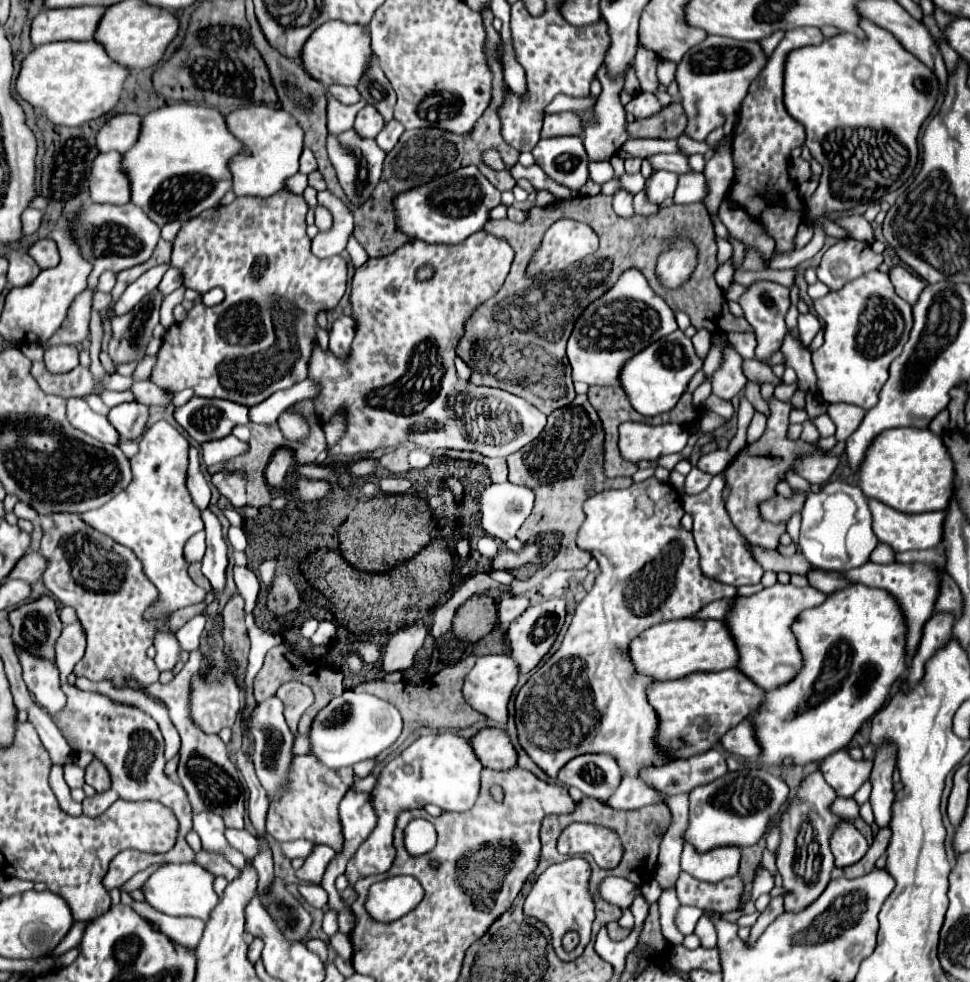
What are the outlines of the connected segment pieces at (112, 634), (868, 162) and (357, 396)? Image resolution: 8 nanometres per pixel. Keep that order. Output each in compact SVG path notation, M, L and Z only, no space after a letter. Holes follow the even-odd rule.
M56 514L40 520L44 530L40 554L48 562L42 580L54 598L78 612L78 620L86 630L86 654L76 664L74 674L92 682L110 680L116 688L130 688L130 680L136 680L140 688L154 684L160 674L154 660L146 656L146 650L152 646L156 628L142 614L154 604L158 594L154 584L142 574L142 564L134 552L122 546L118 554L116 542L94 534L78 514Z
M862 20L860 22L860 28L864 32L864 40L860 40L856 34L852 32L842 32L842 34L836 34L832 38L826 38L822 44L818 46L804 46L804 48L796 48L792 52L788 52L786 56L786 62L784 62L784 106L788 110L788 114L802 122L802 126L806 128L806 146L812 154L812 158L822 164L824 172L822 172L822 178L820 178L820 186L818 190L812 194L812 200L806 202L808 206L808 218L810 220L816 220L828 212L842 212L842 210L852 210L854 206L858 204L866 204L866 202L872 202L872 200L878 200L882 198L884 194L892 192L892 190L898 190L908 178L910 174L914 172L916 168L916 162L918 162L918 144L916 144L916 138L918 138L918 132L920 132L920 126L922 122L926 120L926 116L932 112L934 104L936 104L936 98L940 94L940 86L938 86L938 78L934 76L932 70L928 70L922 62L918 62L918 58L914 58L908 50L902 48L902 44L884 28L872 24L870 20Z
M480 230L456 246L406 242L390 256L370 258L356 268L350 295L352 319L356 320L356 338L348 360L340 360L330 350L322 350L314 342L312 356L308 360L308 378L320 384L320 392L312 398L314 416L320 424L328 422L336 414L344 414L346 432L334 444L328 446L330 456L338 454L368 454L378 448L396 448L402 442L414 442L420 448L454 448L472 450L490 458L506 458L518 452L540 436L546 426L546 416L528 404L526 400L490 386L476 386L456 376L456 346L464 336L466 320L472 312L492 298L504 284L514 258L512 246L504 238L496 238L486 230ZM430 264L436 274L428 282L418 282L416 268Z

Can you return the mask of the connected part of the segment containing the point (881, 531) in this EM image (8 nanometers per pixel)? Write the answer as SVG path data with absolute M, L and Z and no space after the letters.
M868 500L872 518L874 518L874 534L878 542L888 544L894 552L906 552L906 550L928 550L934 548L942 540L942 522L944 512L924 512L924 514L904 514L898 512L878 500Z

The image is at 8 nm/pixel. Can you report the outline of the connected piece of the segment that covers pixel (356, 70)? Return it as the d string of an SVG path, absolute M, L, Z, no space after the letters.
M326 22L318 26L310 38L304 42L300 60L304 70L324 86L342 84L342 86L356 86L366 72L366 66L370 62L372 50L370 50L370 38L362 26L344 24L344 22Z

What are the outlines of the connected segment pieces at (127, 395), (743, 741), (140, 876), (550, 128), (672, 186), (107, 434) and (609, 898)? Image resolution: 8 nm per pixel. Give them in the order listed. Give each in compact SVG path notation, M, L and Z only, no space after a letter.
M104 390L104 392L100 392L100 398L102 398L102 402L104 402L108 408L112 408L112 406L116 406L116 404L122 404L122 402L134 400L134 396L132 396L130 390L126 390L126 392L110 392L110 390Z
M746 718L734 730L726 732L722 736L720 744L728 754L736 754L736 756L744 756L744 758L758 758L758 742L754 742L752 734L754 734L754 730L750 726L750 718Z
M150 866L148 870L142 870L142 872L134 874L134 876L132 876L132 878L130 878L130 880L128 880L120 890L122 890L122 892L128 892L128 894L134 892L134 890L138 890L138 888L142 886L142 882L144 882L144 880L146 880L146 878L156 870L156 868L158 868L158 866Z
M562 112L562 114L546 114L542 138L552 136L582 136L582 120L574 112Z
M658 170L650 182L646 182L646 192L650 202L654 202L656 206L670 206L672 204L672 196L676 190L676 182L678 182L678 174L668 172L668 170Z
M68 398L66 418L70 420L70 424L76 430L82 430L82 432L94 436L96 440L118 444L118 432L112 428L108 418L90 410L90 406L86 404L84 398Z
M612 876L612 878L602 880L600 894L602 894L602 898L606 902L616 904L616 906L620 906L624 910L624 908L628 908L632 904L632 900L640 894L640 890L630 880L626 880L626 878L614 878Z

